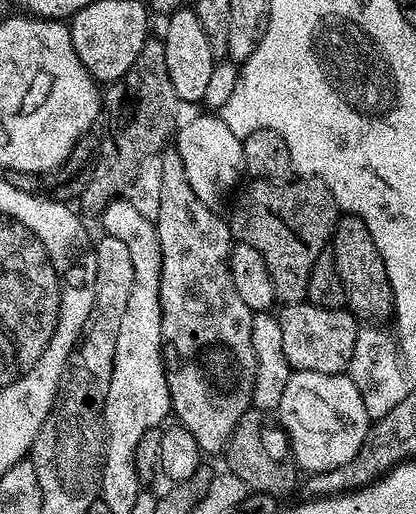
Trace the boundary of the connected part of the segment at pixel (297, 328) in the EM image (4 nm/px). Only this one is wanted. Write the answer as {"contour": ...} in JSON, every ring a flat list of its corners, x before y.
{"contour":[[285,303,280,306,281,313,276,314,279,328,283,334,283,355,287,355,287,363,293,371,319,371,323,375,345,373,351,363,351,355,355,355,355,339,359,321,348,308,324,309,308,303]]}

